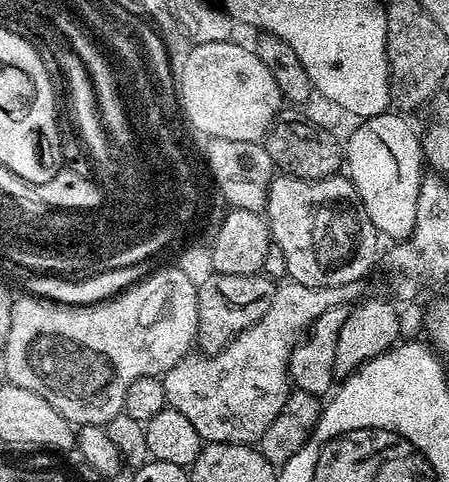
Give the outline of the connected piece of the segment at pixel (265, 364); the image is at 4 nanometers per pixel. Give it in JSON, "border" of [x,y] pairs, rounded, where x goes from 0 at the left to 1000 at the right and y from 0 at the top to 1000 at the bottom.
{"border":[[[650,579],[628,587],[612,595],[606,635],[597,635],[588,660],[559,680],[546,680],[488,730],[419,734],[359,782],[372,840],[410,859],[410,867],[437,884],[452,915],[552,923],[581,915],[588,892],[606,884],[615,859],[624,859],[624,842],[637,832],[646,737],[668,699],[722,643],[795,627],[820,606],[815,581],[728,598],[677,593]]]}

